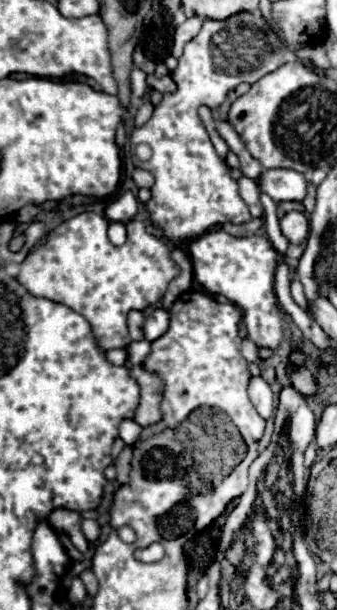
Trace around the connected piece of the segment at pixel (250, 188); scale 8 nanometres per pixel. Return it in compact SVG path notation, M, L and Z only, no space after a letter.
M241 177L237 183L239 183L239 195L247 203L251 215L253 217L263 217L263 207L261 207L261 201L259 201L257 185L249 177Z

